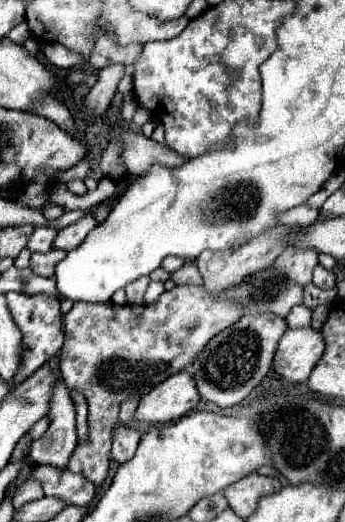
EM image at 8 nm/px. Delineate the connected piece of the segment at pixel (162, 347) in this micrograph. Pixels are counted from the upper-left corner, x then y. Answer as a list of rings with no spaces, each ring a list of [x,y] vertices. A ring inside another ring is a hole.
[[[175,286],[171,292],[163,292],[159,300],[151,306],[117,306],[113,302],[107,304],[87,304],[77,302],[69,314],[63,316],[65,326],[65,344],[61,350],[61,378],[73,388],[85,388],[81,394],[89,404],[89,436],[85,442],[77,444],[69,458],[69,470],[87,476],[95,486],[99,486],[109,470],[109,450],[115,426],[119,426],[119,404],[131,396],[143,396],[159,382],[167,380],[171,374],[183,370],[187,364],[195,360],[195,356],[203,350],[203,346],[221,330],[235,324],[243,318],[243,306],[235,300],[215,300],[207,296],[201,286]]]

